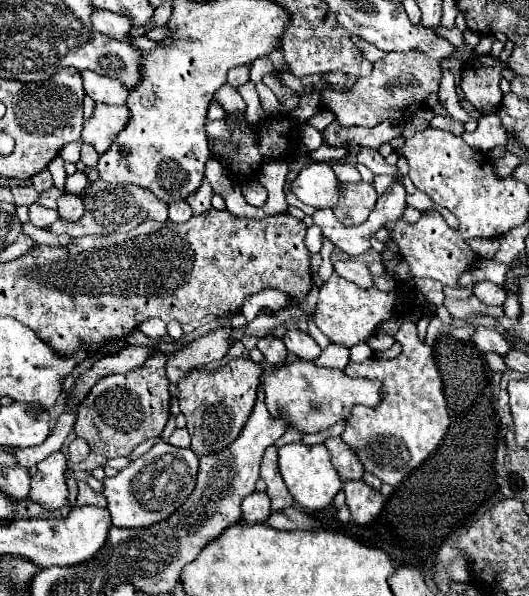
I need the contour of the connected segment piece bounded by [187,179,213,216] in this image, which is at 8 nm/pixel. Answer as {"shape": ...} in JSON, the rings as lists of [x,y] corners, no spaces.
{"shape":[[[203,179],[203,183],[201,183],[199,191],[187,199],[187,203],[189,203],[189,205],[191,205],[191,209],[193,209],[193,215],[198,216],[208,211],[212,207],[212,197],[213,189],[211,189],[209,181],[207,181],[207,179]]]}

